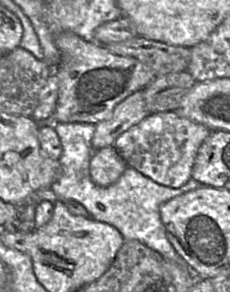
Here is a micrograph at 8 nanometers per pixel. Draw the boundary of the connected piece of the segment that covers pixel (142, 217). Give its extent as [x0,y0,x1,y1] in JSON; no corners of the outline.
[51,122,207,265]

